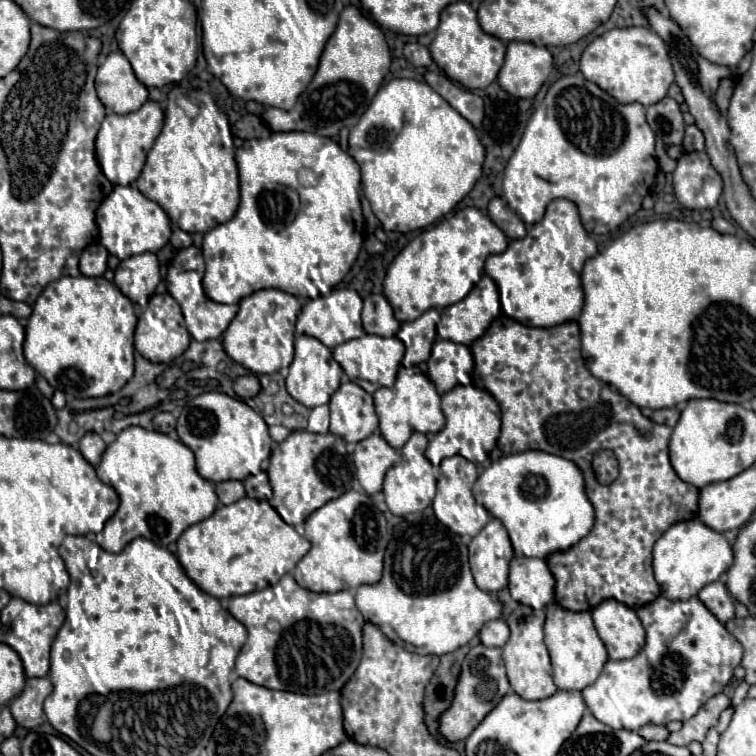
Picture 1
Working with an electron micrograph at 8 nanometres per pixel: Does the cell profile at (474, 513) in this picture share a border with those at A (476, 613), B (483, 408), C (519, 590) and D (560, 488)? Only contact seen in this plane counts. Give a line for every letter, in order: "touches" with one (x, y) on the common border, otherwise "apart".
A: touches (448, 527)
B: touches (463, 457)
C: apart
D: touches (477, 500)

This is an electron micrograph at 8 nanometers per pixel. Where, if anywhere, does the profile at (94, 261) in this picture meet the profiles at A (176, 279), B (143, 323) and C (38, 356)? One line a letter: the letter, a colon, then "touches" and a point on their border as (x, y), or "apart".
A: apart
B: apart
C: touches (91, 276)

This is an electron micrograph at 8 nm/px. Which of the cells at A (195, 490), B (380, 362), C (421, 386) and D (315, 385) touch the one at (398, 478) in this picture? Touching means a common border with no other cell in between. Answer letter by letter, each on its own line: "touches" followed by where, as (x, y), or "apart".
A: apart
B: apart
C: touches (410, 436)
D: apart

